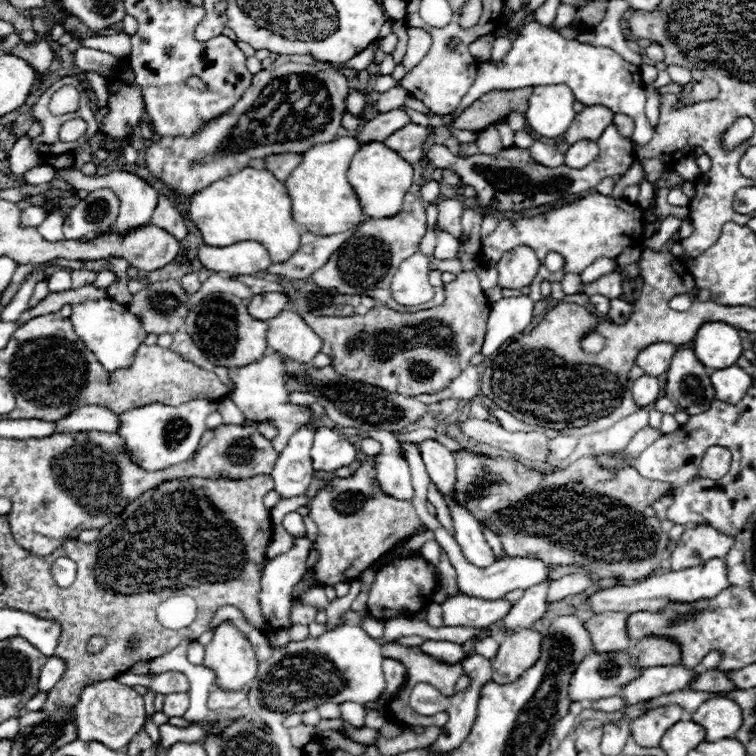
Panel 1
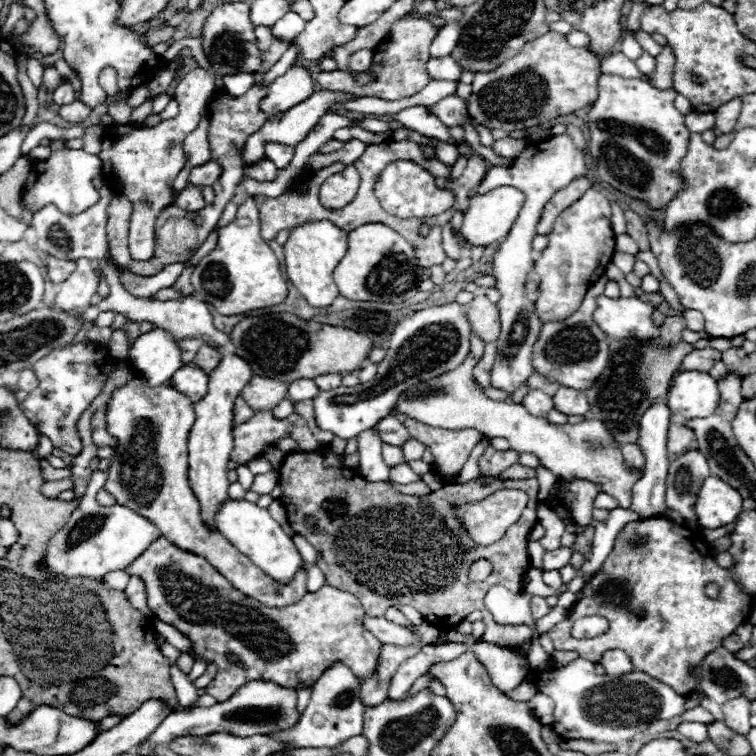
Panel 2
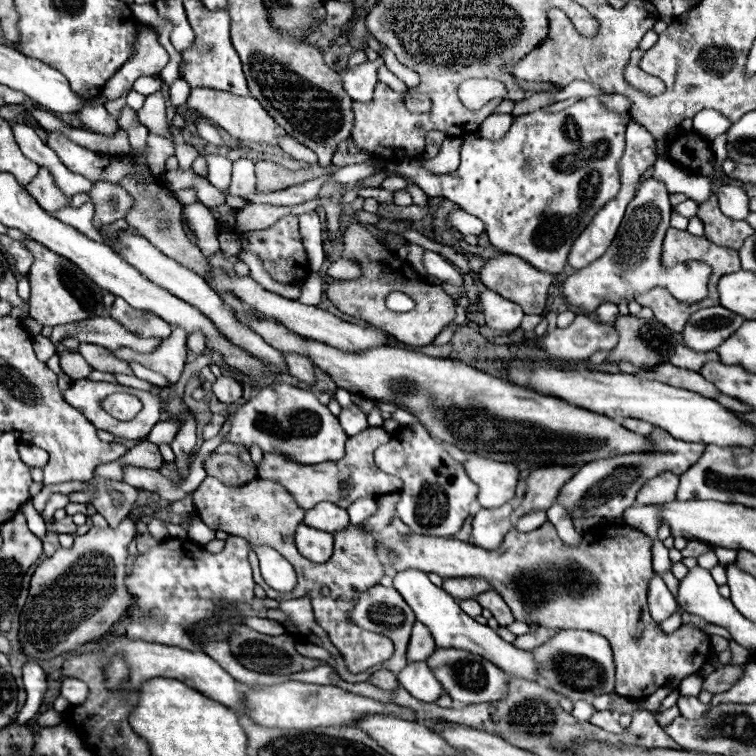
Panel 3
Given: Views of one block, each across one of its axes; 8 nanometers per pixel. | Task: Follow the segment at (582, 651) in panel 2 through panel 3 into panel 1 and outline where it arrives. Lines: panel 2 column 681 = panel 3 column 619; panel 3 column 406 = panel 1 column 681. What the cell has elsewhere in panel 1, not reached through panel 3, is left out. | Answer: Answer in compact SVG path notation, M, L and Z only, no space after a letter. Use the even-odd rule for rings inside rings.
M702 524L688 528L680 536L676 548L672 550L670 556L672 570L684 570L704 564L712 558L724 558L732 546L734 546L734 538L724 536L714 528Z

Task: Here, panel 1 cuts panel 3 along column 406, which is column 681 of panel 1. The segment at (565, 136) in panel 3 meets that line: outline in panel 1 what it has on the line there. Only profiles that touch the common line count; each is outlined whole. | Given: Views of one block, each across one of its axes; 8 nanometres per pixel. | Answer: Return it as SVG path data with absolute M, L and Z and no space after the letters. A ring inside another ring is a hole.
M684 158L684 160L680 160L680 162L674 166L674 170L682 176L682 180L688 180L688 182L694 182L694 180L700 176L700 170L698 170L694 158Z

